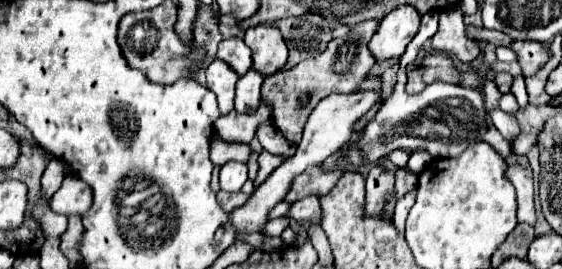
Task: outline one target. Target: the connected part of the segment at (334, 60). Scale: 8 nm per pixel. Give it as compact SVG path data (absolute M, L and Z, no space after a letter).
M374 20L360 22L350 30L348 36L334 38L318 58L296 64L290 70L284 70L284 72L280 70L272 76L266 76L266 80L262 84L262 100L272 106L274 124L288 142L298 144L304 122L306 122L310 110L318 104L318 100L322 100L324 96L330 96L334 92L336 94L356 92L356 88L362 84L362 80L366 80L370 68L376 64L374 56L368 50L368 42L370 42L372 34L376 32L376 28L378 28L378 22L374 22Z

